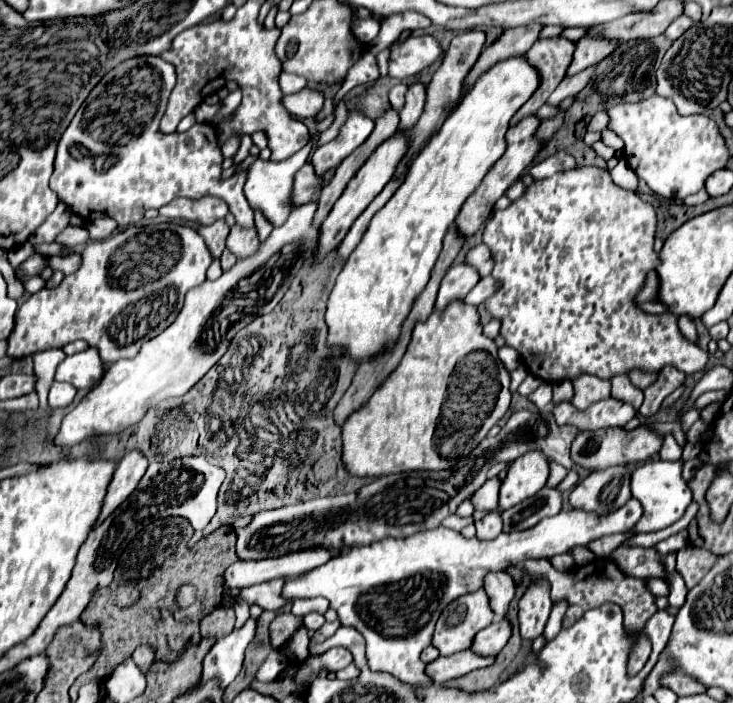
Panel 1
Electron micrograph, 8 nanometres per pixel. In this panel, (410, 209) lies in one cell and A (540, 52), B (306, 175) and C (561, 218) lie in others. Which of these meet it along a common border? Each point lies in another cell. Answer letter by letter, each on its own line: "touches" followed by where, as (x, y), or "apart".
A: touches (534, 91)
B: apart
C: apart

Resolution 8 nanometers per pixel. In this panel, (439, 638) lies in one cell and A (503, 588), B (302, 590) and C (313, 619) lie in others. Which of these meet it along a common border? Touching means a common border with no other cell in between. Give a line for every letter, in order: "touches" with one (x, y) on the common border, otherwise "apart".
A: touches (488, 602)
B: touches (446, 607)
C: apart

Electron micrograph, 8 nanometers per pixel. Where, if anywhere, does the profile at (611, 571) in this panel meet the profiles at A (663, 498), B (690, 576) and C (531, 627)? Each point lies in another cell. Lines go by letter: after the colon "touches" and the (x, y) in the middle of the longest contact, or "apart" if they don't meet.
A: apart
B: apart
C: touches (549, 593)

